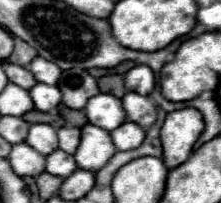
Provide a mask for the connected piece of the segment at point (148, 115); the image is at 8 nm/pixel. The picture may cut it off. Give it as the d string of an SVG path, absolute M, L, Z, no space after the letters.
M127 93L121 101L127 113L127 121L135 121L143 129L149 129L157 121L157 105L149 97L139 93Z

